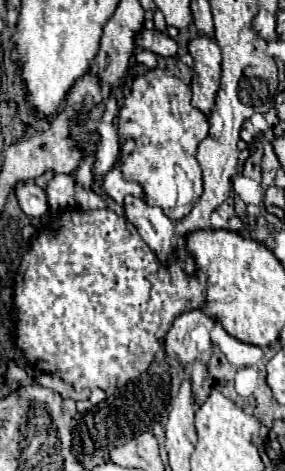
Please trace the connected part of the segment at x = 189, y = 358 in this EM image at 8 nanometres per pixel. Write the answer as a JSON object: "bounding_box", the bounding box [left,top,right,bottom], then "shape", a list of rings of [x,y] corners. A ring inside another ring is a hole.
{"bounding_box":[164,310,214,366],"shape":[[[200,310],[180,314],[180,318],[174,320],[172,328],[164,338],[166,354],[176,356],[180,362],[186,362],[186,364],[202,362],[206,366],[210,360],[212,348],[200,350],[198,346],[210,344],[212,328],[214,328],[214,320]]]}

